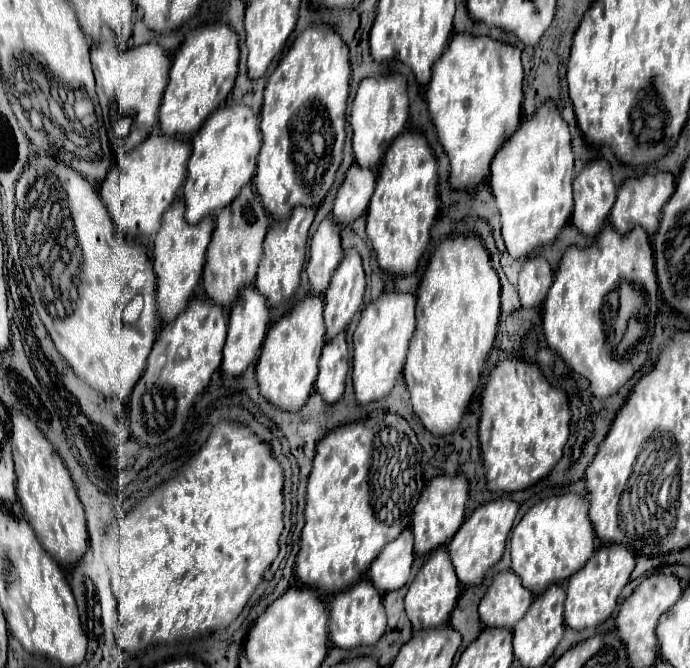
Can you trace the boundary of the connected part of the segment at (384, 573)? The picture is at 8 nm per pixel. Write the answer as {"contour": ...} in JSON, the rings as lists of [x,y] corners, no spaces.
{"contour":[[[406,528],[404,534],[400,534],[380,550],[380,554],[376,556],[368,570],[370,572],[368,576],[372,582],[376,582],[376,588],[380,588],[380,592],[386,594],[388,590],[402,588],[408,582],[412,560],[414,560],[414,536],[412,530]]]}

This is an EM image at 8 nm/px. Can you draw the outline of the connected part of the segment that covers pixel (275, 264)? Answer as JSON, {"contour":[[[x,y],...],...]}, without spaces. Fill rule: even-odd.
{"contour":[[[296,206],[286,220],[272,224],[264,238],[264,256],[260,260],[254,286],[264,294],[270,306],[276,306],[282,300],[288,300],[300,284],[300,270],[306,260],[306,238],[308,238],[308,228],[312,220],[314,220],[314,208]]]}

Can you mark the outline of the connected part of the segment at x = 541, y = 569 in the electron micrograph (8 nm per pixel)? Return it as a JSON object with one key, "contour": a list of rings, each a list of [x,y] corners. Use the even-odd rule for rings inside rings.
{"contour":[[[560,494],[534,504],[522,520],[514,526],[510,538],[512,570],[520,576],[522,584],[540,594],[548,584],[572,576],[594,552],[594,526],[588,518],[590,502],[580,494]]]}

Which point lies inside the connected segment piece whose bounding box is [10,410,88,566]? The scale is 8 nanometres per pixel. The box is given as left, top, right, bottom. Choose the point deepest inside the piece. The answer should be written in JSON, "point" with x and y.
{"point":[48,495]}

